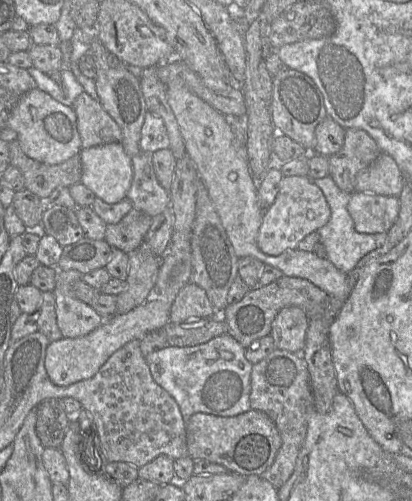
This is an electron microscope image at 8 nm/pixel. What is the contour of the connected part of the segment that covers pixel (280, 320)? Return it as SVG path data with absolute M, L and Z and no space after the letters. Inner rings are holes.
M285 307L275 317L270 335L276 349L301 355L306 344L309 318L299 307Z

